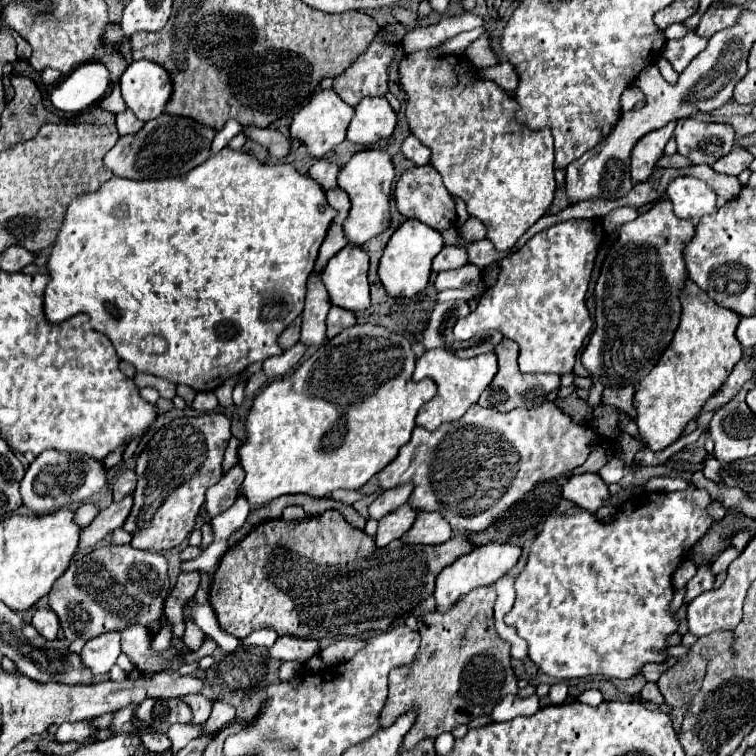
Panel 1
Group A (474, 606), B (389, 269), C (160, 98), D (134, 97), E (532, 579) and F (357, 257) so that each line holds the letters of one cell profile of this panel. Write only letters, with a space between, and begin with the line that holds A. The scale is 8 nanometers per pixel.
A
B
C D
E
F

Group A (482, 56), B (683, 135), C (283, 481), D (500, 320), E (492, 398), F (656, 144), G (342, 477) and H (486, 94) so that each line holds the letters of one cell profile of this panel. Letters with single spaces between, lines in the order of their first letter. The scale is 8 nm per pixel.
A
B
C G
D
E
F
H

